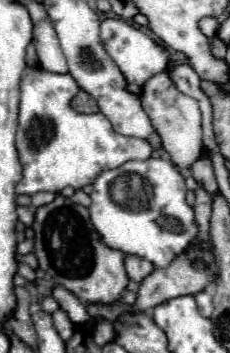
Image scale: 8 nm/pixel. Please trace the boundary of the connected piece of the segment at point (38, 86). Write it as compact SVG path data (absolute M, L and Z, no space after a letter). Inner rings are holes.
M40 67L24 69L22 83L20 83L20 117L18 117L18 131L16 131L16 149L24 169L22 169L22 179L16 185L16 195L34 195L40 191L60 193L64 187L82 189L86 185L92 185L94 179L106 169L116 169L132 159L144 161L152 155L152 147L148 153L148 143L144 139L118 135L102 113L94 113L94 115L76 113L70 107L70 101L78 91L80 87L68 73L66 75L46 73Z

